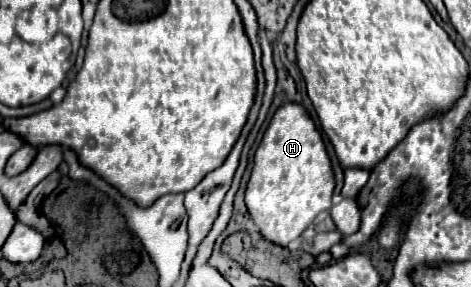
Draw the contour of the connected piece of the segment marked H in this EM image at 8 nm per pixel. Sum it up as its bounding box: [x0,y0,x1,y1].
[245,102,335,246]

